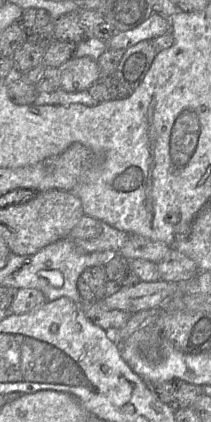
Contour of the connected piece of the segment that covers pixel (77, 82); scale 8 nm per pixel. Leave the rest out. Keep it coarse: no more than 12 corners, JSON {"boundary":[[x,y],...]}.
{"boundary":[[73,57],[58,67],[60,88],[80,92],[100,77],[97,60]]}

